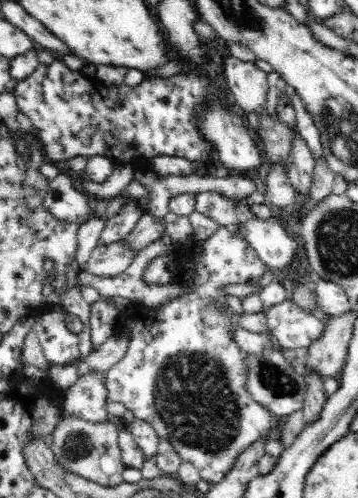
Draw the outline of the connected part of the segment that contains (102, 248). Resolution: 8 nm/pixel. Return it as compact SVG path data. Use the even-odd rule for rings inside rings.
M125 239L110 243L99 244L89 255L89 259L80 265L80 271L99 276L115 277L123 273L136 255L127 248Z

